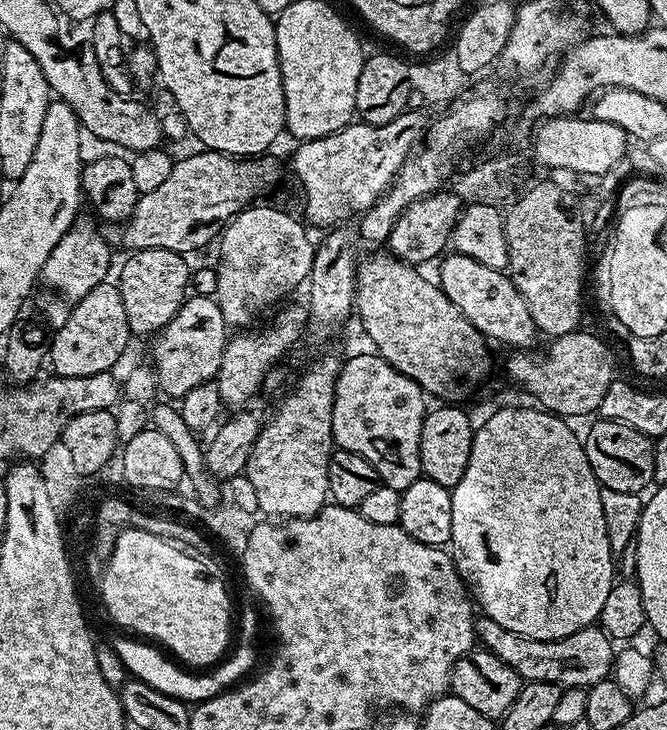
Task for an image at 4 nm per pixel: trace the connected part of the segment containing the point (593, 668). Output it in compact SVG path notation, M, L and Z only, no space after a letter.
M481 615L476 622L476 634L479 643L499 660L509 664L524 682L550 682L559 684L561 689L587 690L613 675L614 641L599 626L589 626L574 634L566 634L566 638L539 640L514 634L498 626L498 622L494 622L489 616Z

